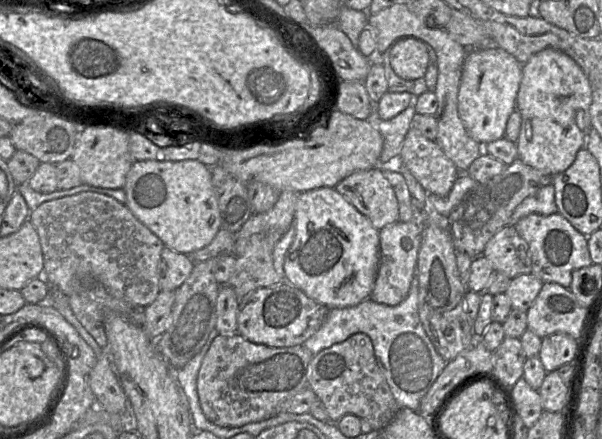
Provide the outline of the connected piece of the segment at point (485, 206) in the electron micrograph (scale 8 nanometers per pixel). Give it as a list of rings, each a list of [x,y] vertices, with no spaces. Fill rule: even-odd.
[[[517,158],[501,174],[486,183],[478,183],[447,218],[447,228],[456,252],[466,253],[471,258],[482,255],[487,242],[500,229],[510,224],[516,207],[540,188],[552,184],[553,176],[532,168]]]

